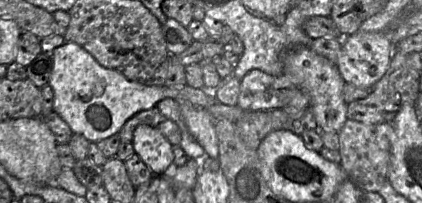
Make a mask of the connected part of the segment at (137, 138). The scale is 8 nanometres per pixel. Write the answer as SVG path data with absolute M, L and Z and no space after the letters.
M144 124L137 126L131 143L153 175L164 174L173 164L173 146L158 129Z

